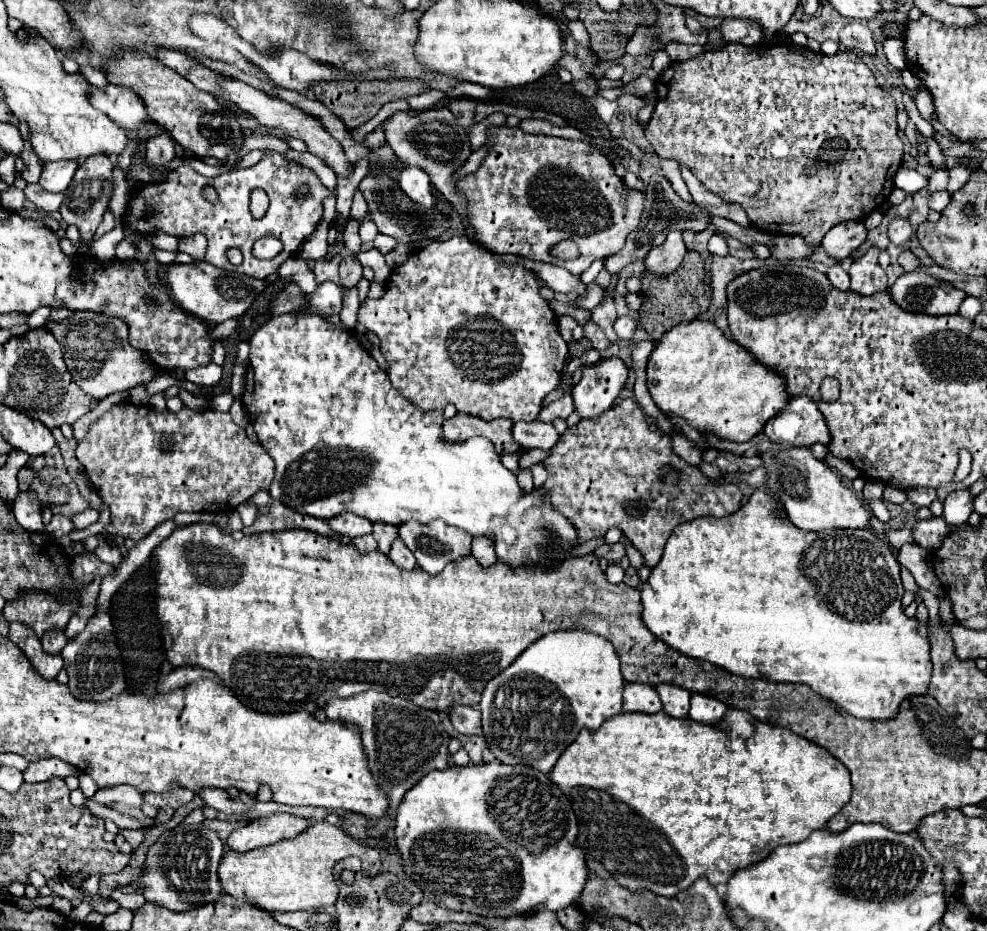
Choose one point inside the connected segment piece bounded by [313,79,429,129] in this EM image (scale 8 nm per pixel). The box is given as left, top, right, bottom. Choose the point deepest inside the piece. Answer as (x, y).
(353, 101)

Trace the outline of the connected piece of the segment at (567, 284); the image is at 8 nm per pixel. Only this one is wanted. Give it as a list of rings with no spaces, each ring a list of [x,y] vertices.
[[[529,259],[525,261],[525,267],[531,269],[555,293],[573,293],[577,297],[583,297],[587,293],[587,285],[581,281],[581,277],[569,273],[567,269],[561,269],[557,265],[543,265],[539,261],[529,261]]]

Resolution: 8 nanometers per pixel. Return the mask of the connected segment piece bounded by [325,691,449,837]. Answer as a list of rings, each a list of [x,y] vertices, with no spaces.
[[[373,691],[347,699],[337,697],[325,705],[325,713],[329,721],[355,725],[361,733],[369,771],[389,799],[387,813],[379,819],[369,819],[369,833],[373,837],[381,837],[391,829],[391,815],[399,807],[403,795],[429,771],[449,767],[449,733],[443,727],[443,719],[437,711],[427,711],[413,703],[401,701],[399,697]]]

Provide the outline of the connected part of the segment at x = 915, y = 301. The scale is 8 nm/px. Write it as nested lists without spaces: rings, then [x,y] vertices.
[[[903,273],[889,289],[891,299],[905,311],[923,315],[953,315],[965,293],[927,273]]]

